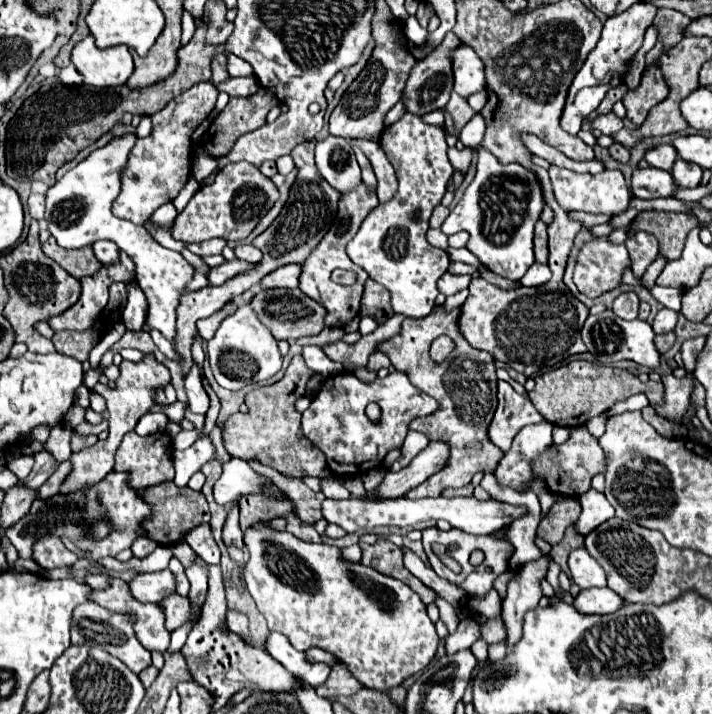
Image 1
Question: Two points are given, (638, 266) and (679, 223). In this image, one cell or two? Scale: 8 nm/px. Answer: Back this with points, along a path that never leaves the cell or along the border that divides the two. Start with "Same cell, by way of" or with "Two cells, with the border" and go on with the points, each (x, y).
Two cells, with the border (628, 238), (639, 231), (654, 234), (655, 238), (659, 241), (659, 255)

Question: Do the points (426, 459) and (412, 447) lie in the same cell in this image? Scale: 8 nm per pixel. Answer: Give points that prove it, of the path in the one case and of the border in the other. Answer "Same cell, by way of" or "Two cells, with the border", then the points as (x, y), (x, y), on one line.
Two cells, with the border (391, 471), (399, 472), (399, 470), (406, 468), (417, 457), (417, 454), (419, 454), (421, 450), (424, 450), (429, 445), (430, 441)

